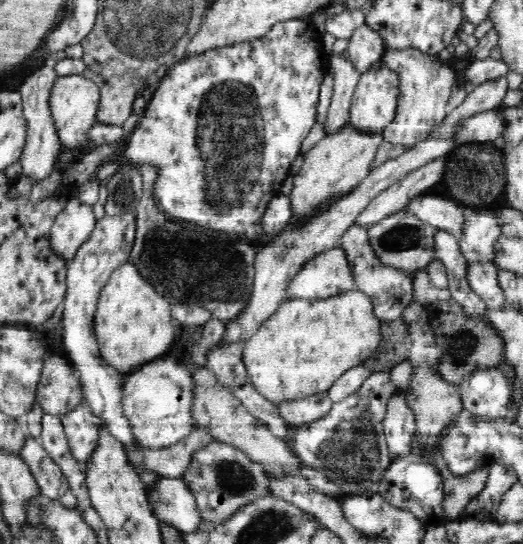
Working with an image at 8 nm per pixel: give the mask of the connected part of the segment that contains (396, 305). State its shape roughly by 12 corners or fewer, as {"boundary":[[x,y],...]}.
{"boundary":[[351,225],[339,247],[356,289],[381,322],[402,318],[413,279],[385,267],[368,228]]}

